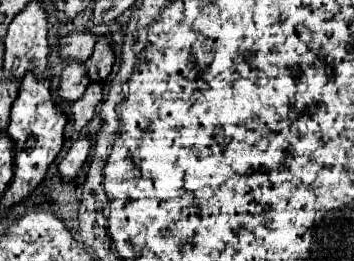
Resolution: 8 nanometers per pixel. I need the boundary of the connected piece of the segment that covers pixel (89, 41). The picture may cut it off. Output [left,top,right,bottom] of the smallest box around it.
[59,33,95,63]

